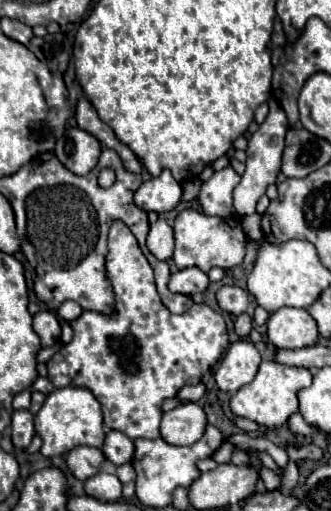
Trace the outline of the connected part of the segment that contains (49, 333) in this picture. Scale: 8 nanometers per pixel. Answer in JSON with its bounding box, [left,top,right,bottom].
[33,310,61,348]

